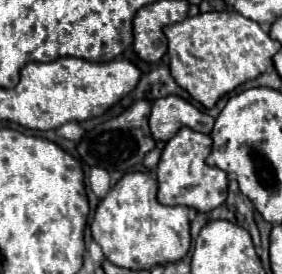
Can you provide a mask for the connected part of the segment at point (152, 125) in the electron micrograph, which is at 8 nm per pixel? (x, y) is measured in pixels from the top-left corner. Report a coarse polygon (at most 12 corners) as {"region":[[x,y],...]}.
{"region":[[177,95],[151,103],[149,129],[169,141],[183,125],[211,133],[213,117]]}

